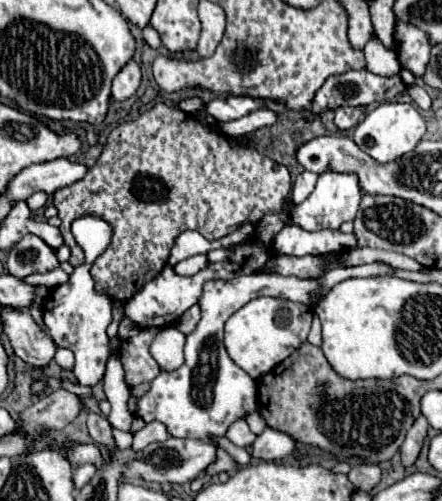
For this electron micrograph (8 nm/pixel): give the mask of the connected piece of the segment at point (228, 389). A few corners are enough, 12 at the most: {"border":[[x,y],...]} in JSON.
{"border":[[321,278],[209,280],[185,364],[161,372],[137,416],[209,440],[257,410],[257,384],[223,324],[257,296],[311,304]]}

